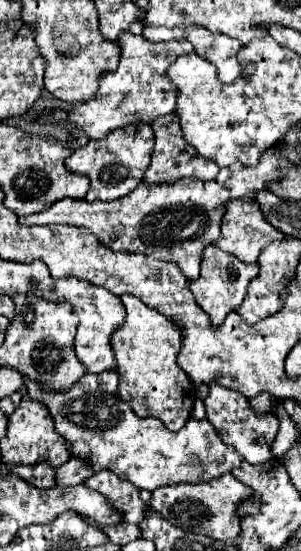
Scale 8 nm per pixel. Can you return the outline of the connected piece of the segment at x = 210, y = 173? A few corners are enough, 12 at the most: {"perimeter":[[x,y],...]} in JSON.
{"perimeter":[[178,116],[152,122],[154,156],[146,182],[182,176],[214,180],[218,166],[198,156]]}

